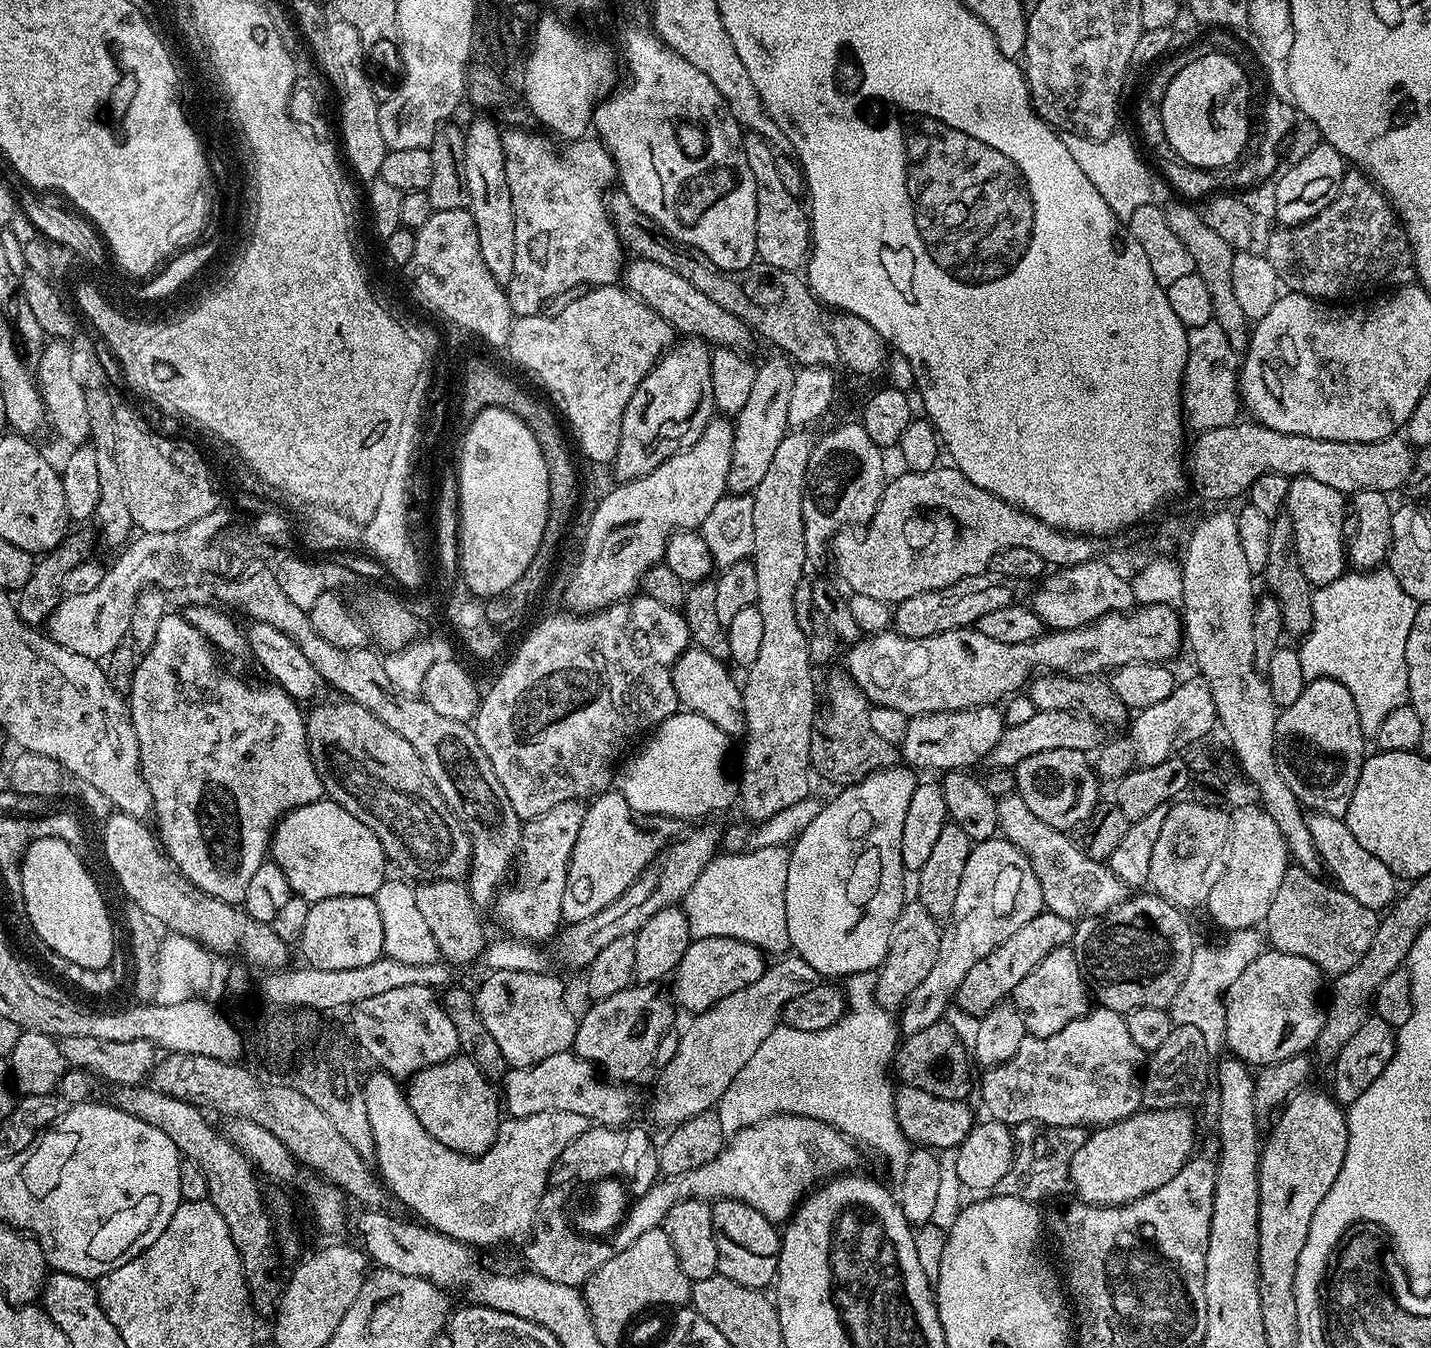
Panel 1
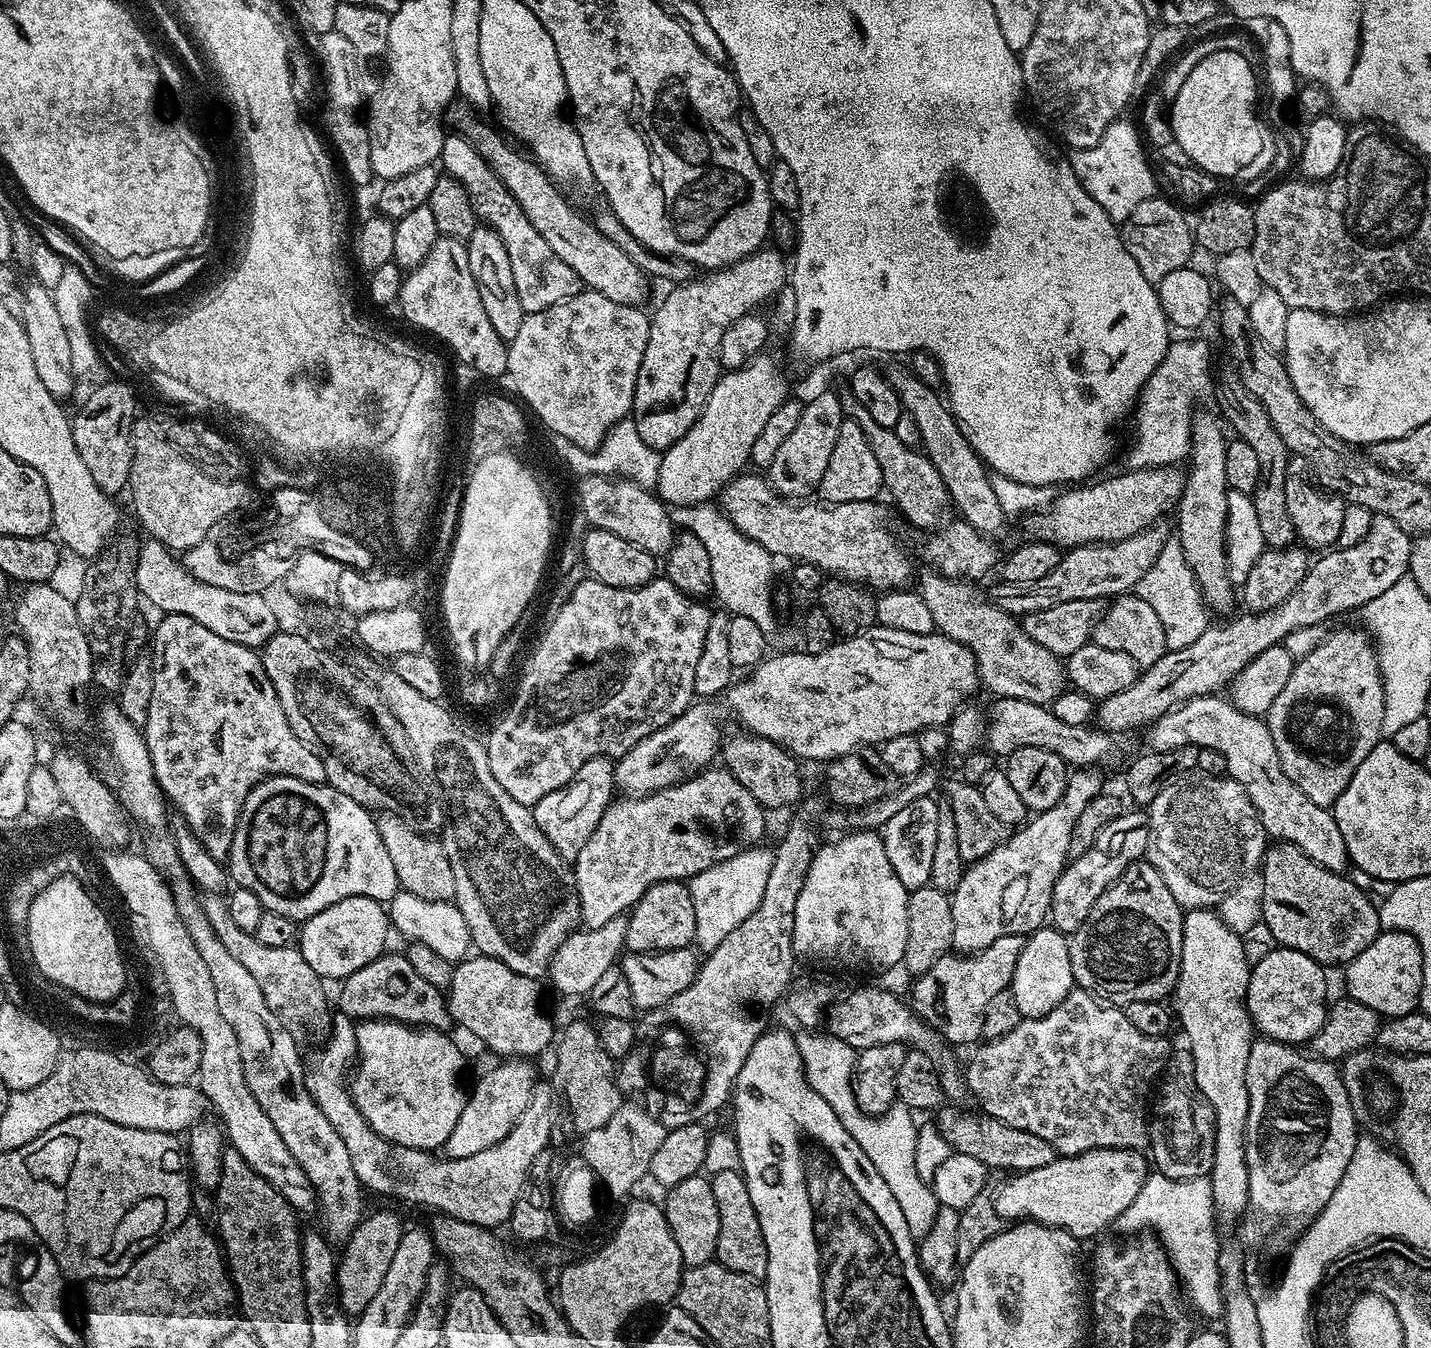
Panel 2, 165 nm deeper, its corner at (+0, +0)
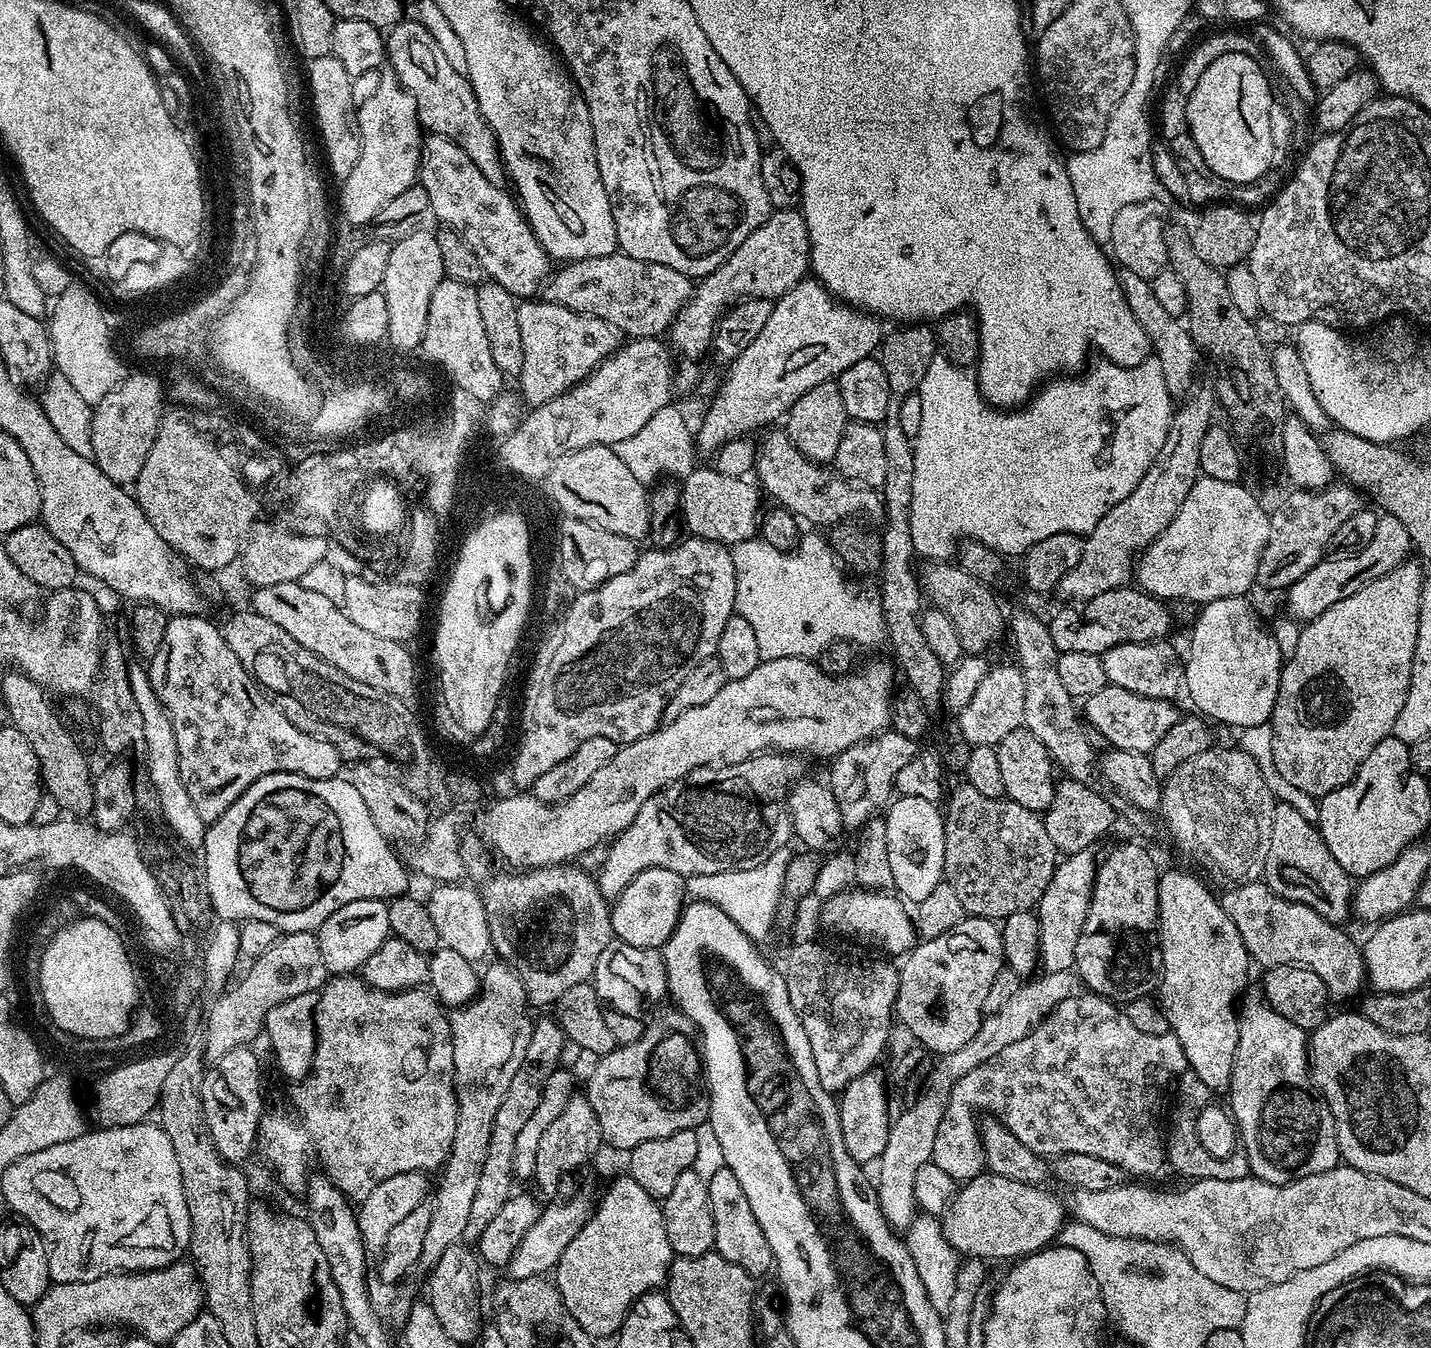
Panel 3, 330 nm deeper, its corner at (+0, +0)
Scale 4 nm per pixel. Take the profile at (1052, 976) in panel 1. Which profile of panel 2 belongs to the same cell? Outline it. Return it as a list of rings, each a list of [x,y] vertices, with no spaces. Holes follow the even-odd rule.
[[[1045,926],[1037,928],[1025,939],[1022,954],[1018,954],[1018,966],[1014,966],[1014,978],[1010,991],[1014,1006],[1018,1006],[1021,1017],[1025,1020],[1043,1018],[1074,990],[1072,967],[1070,966],[1069,937],[1057,928]]]

